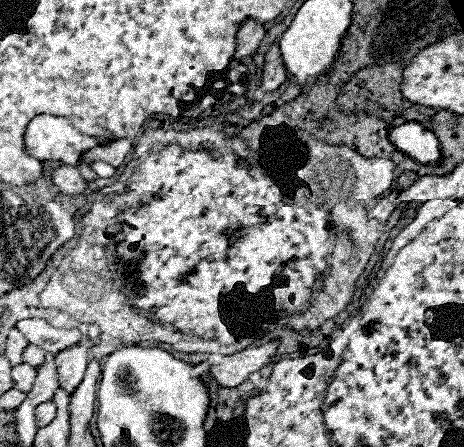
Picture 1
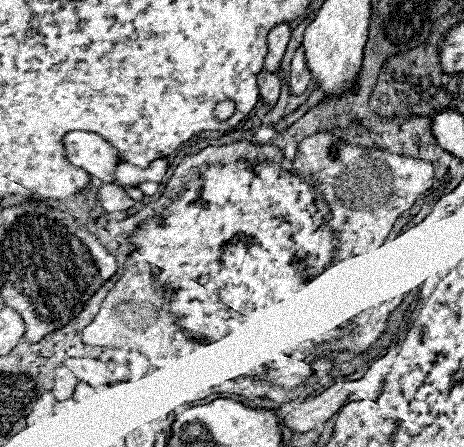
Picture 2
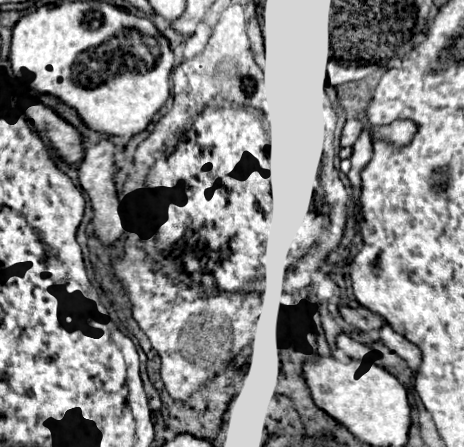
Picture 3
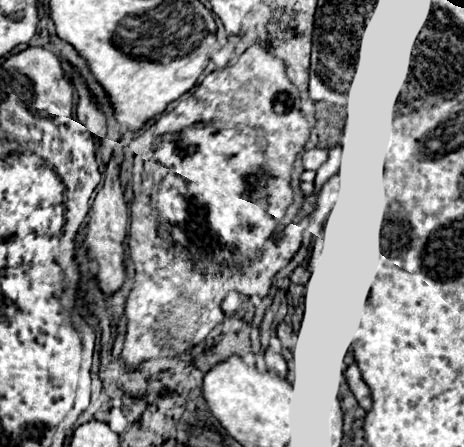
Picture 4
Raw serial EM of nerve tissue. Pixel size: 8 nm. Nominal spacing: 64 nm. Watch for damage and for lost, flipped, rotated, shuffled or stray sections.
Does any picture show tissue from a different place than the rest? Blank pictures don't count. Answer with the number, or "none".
none

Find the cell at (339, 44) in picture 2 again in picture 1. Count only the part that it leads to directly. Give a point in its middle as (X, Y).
(308, 47)

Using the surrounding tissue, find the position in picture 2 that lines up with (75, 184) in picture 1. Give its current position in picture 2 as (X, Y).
(113, 196)

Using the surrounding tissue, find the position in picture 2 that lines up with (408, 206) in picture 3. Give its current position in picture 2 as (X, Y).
(150, 112)

